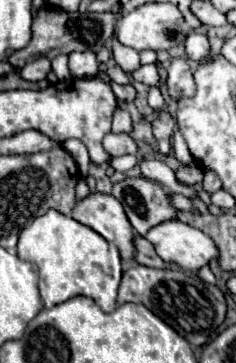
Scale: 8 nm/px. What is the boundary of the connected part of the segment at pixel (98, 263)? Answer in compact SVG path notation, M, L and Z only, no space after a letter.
M48 210L44 216L36 218L20 232L18 258L38 266L40 296L46 308L62 304L74 296L92 298L104 312L116 308L116 292L123 274L119 252L114 246L110 250L110 244L98 232L74 218L56 210Z

